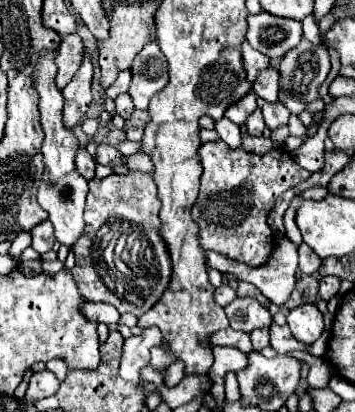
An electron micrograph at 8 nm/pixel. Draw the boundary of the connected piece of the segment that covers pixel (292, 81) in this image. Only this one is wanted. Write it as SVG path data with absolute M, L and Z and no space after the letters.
M303 38L301 44L297 48L289 50L281 60L279 102L283 102L291 114L301 114L303 110L307 110L307 104L315 102L319 98L319 88L325 82L329 68L331 68L331 64L329 64L329 54L327 54L325 46L313 46Z

